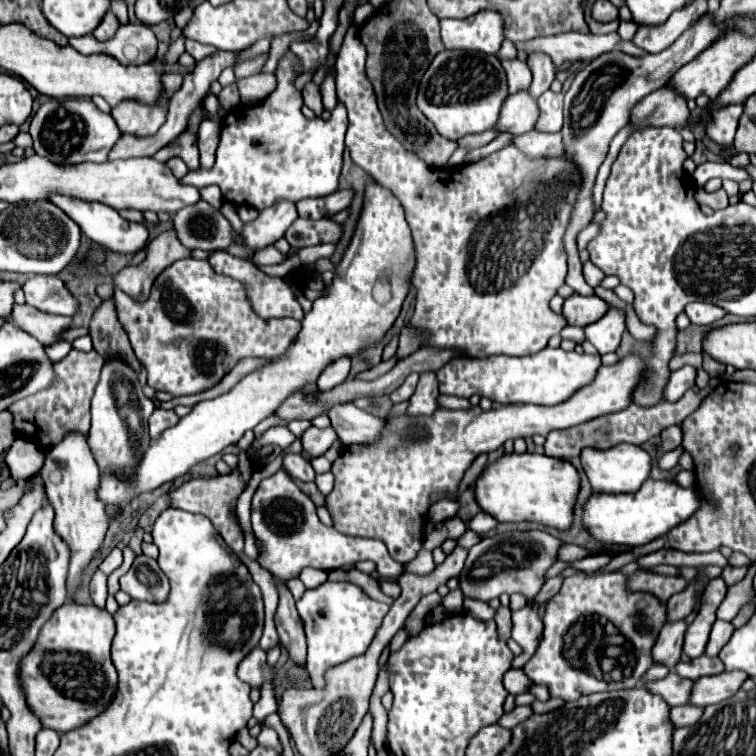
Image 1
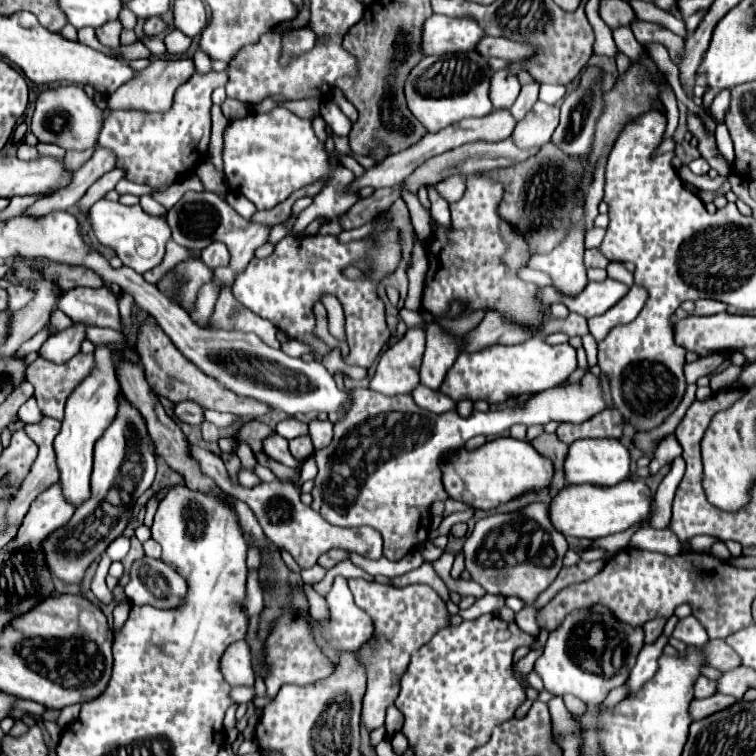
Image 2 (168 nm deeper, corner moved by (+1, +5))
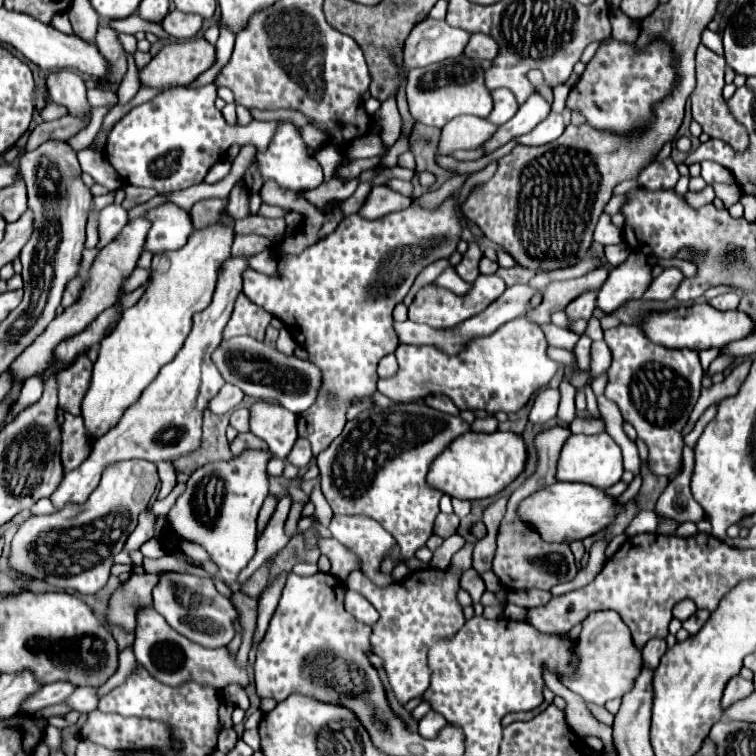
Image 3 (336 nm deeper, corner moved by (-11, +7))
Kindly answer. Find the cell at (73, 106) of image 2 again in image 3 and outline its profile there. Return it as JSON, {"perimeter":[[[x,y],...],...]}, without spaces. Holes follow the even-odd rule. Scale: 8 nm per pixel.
{"perimeter":[[[66,69],[50,73],[46,79],[46,87],[48,87],[50,99],[54,103],[66,105],[70,115],[84,115],[90,111],[90,105],[86,99],[86,87],[78,73],[66,71]]]}

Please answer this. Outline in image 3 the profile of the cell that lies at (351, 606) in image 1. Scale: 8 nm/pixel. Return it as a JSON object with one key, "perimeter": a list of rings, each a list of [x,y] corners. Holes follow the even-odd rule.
{"perimeter":[[[348,589],[346,591],[346,609],[356,617],[356,619],[360,619],[362,623],[366,623],[366,625],[374,625],[378,619],[380,619],[380,615],[378,615],[378,611],[360,595],[360,593],[356,593],[356,591],[352,591],[352,589]]]}

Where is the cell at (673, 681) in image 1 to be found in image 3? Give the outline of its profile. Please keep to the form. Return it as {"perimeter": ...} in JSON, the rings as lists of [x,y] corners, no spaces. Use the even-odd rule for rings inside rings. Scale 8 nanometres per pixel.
{"perimeter":[[[740,675],[738,677],[732,677],[728,683],[726,683],[726,689],[724,689],[724,697],[722,697],[722,709],[728,709],[732,703],[748,697],[754,693],[754,685],[752,681],[746,681],[742,679]]]}

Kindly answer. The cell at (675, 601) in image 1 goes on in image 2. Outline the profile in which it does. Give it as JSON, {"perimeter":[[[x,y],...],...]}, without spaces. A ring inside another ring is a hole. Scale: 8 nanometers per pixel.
{"perimeter":[[[656,617],[656,619],[650,619],[648,623],[644,623],[644,635],[646,635],[646,643],[656,641],[656,639],[662,635],[664,625],[666,625],[666,617]]]}

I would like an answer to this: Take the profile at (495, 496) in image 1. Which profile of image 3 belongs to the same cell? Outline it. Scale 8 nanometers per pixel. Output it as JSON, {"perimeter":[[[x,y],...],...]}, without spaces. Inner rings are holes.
{"perimeter":[[[468,431],[456,437],[430,465],[428,485],[456,499],[484,499],[502,491],[514,481],[526,463],[526,447],[516,433],[476,433]]]}

